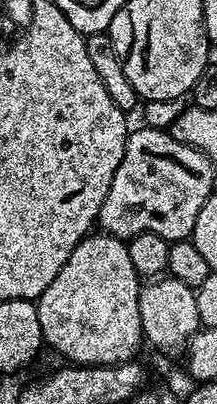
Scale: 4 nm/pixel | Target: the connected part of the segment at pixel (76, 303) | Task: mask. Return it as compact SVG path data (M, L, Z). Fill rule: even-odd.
M91 232L76 244L72 256L56 272L56 280L44 288L36 300L42 341L70 364L79 366L114 366L118 362L129 362L135 357L138 345L143 345L140 324L140 279L132 260L128 256L126 242L105 232Z

